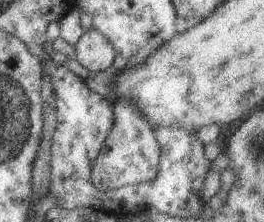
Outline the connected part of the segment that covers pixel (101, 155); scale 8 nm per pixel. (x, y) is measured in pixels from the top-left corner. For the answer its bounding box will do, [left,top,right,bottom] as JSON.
[90,102,160,192]

